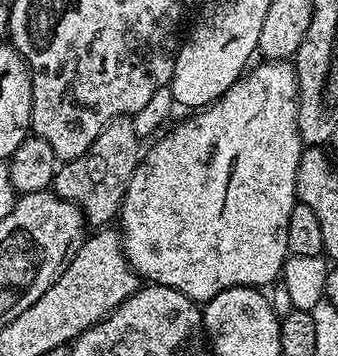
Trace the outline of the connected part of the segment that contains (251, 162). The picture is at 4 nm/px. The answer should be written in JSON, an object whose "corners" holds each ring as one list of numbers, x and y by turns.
{"corners":[[283,60,260,62,260,65,256,69,254,68,245,71,244,75,234,82,234,86,230,86,230,90,226,90,226,94,222,94,218,100,206,108,193,111,189,115,192,117,182,121,173,132,165,131,159,137,161,140,149,152,147,149,141,155,140,163,136,165,134,174,130,178,124,201,120,207,118,224,122,229,124,256,137,276,153,284,161,284,167,288,178,290,178,294,186,294,186,298,197,302,212,300,218,294,222,294,222,290,230,290,234,286,265,286,264,284,270,283,271,280,279,281,284,261,290,255,286,226,290,222,290,210,294,210,294,206,298,203,296,171,302,151,300,131,296,125,298,118,296,70,291,63]]}

